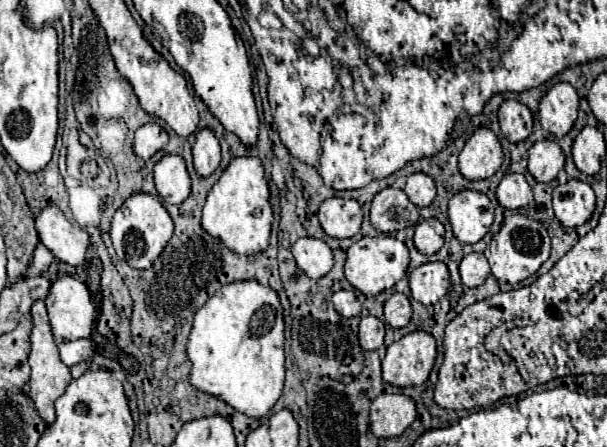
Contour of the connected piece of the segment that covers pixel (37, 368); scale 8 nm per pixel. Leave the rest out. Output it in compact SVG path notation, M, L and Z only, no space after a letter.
M34 301L32 309L30 309L30 315L32 315L32 321L34 321L34 327L32 327L32 333L30 333L30 357L28 357L28 363L30 363L32 373L30 373L30 393L28 395L34 401L34 407L40 413L40 417L48 425L52 425L54 419L56 419L54 417L54 401L66 391L72 377L70 377L70 369L58 357L58 347L56 347L54 335L50 331L44 301Z

